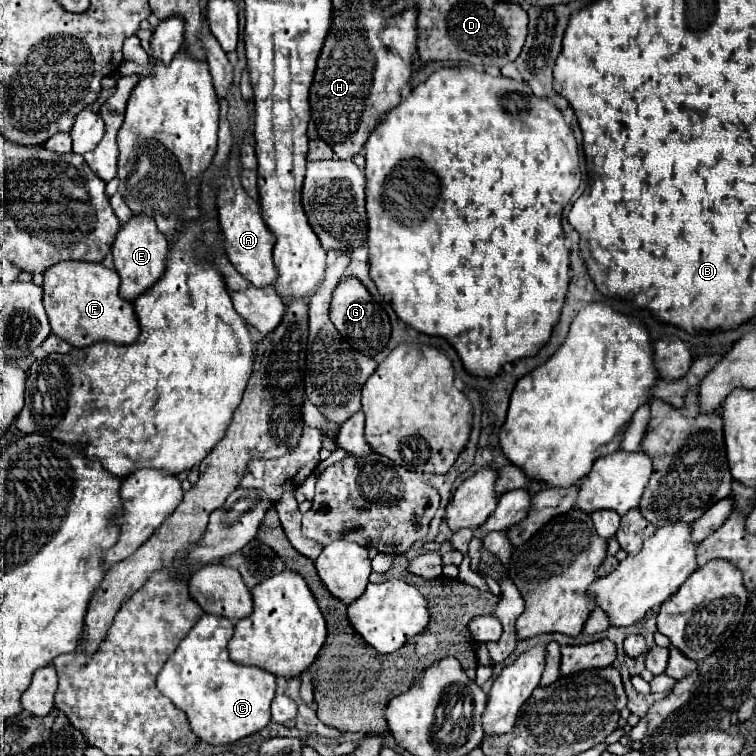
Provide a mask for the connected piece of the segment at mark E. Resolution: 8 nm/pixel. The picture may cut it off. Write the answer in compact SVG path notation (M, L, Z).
M134 215L130 223L124 223L116 235L112 255L114 265L120 275L120 295L126 301L134 301L142 293L146 293L166 271L166 259L168 259L168 239L156 229L154 219L148 215Z

